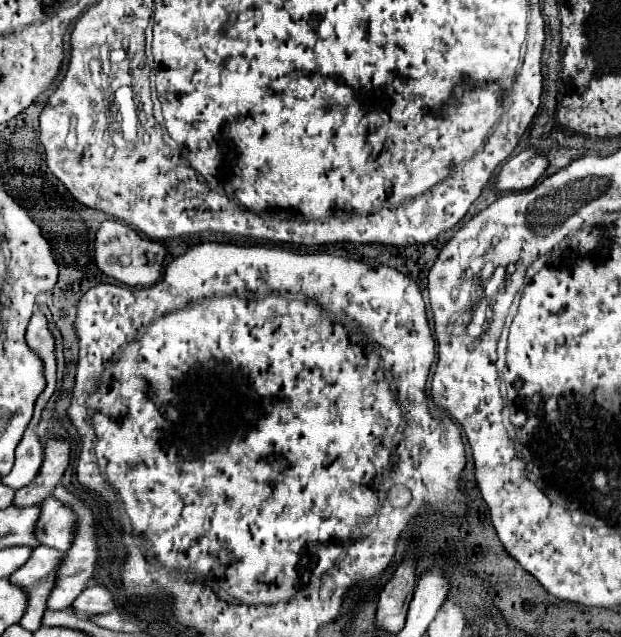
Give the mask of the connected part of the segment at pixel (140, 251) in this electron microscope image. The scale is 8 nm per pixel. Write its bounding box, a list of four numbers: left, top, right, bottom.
[95,221,167,287]

